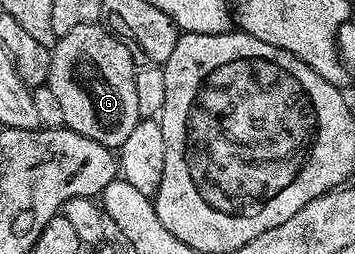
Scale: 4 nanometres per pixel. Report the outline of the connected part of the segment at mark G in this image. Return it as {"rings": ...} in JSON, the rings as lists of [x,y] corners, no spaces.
{"rings":[[[104,24],[71,27],[67,35],[56,38],[47,83],[63,110],[64,128],[103,143],[106,150],[120,147],[142,120],[135,99],[137,70],[131,51]]]}

